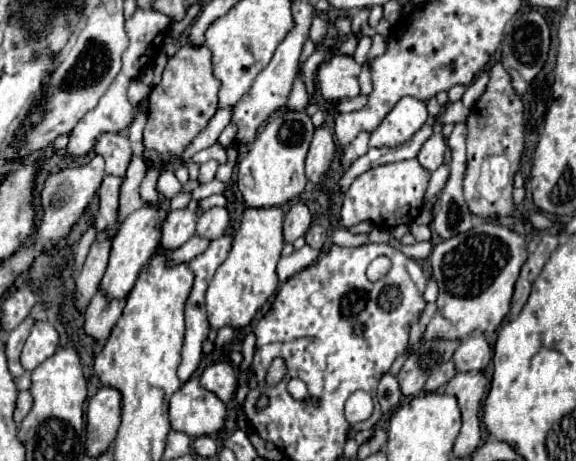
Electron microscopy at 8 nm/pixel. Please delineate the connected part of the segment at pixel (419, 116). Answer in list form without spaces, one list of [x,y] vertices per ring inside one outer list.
[[[402,98],[382,124],[370,134],[370,146],[396,146],[414,136],[428,118],[426,104],[416,98]]]

